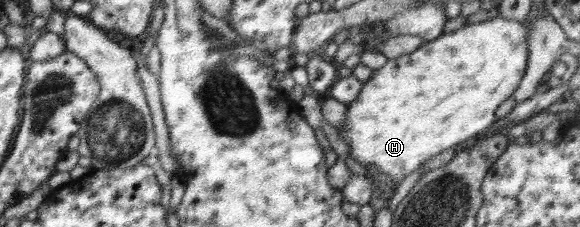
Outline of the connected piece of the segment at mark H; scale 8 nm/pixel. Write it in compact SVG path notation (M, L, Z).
M498 16L487 22L479 22L478 24L465 25L459 30L443 34L435 40L425 42L416 52L411 54L402 55L395 59L389 59L388 62L380 70L373 71L367 81L363 82L363 87L359 91L359 97L353 100L353 103L347 105L347 112L344 117L344 124L338 130L339 138L347 144L349 148L349 156L362 166L369 166L373 164L373 168L377 168L379 172L387 174L393 178L393 182L398 184L408 174L414 170L419 169L419 166L429 160L433 155L443 152L448 148L455 147L457 144L473 140L475 136L483 134L485 130L493 127L497 121L495 117L495 110L499 108L502 102L505 102L515 90L526 72L528 66L528 44L527 35L528 25L525 23L517 23L513 20L504 20Z

